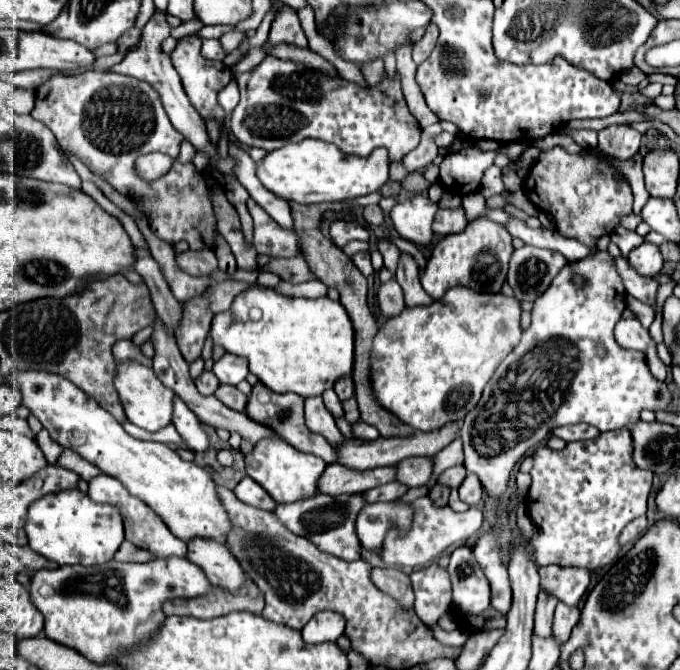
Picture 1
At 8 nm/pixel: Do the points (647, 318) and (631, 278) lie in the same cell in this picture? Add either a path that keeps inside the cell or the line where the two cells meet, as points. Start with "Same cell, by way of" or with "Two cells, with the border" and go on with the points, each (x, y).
Two cells, with the border (628, 294), (632, 295), (632, 297), (635, 297), (638, 301), (641, 301), (642, 303), (647, 303), (650, 307), (654, 308)

